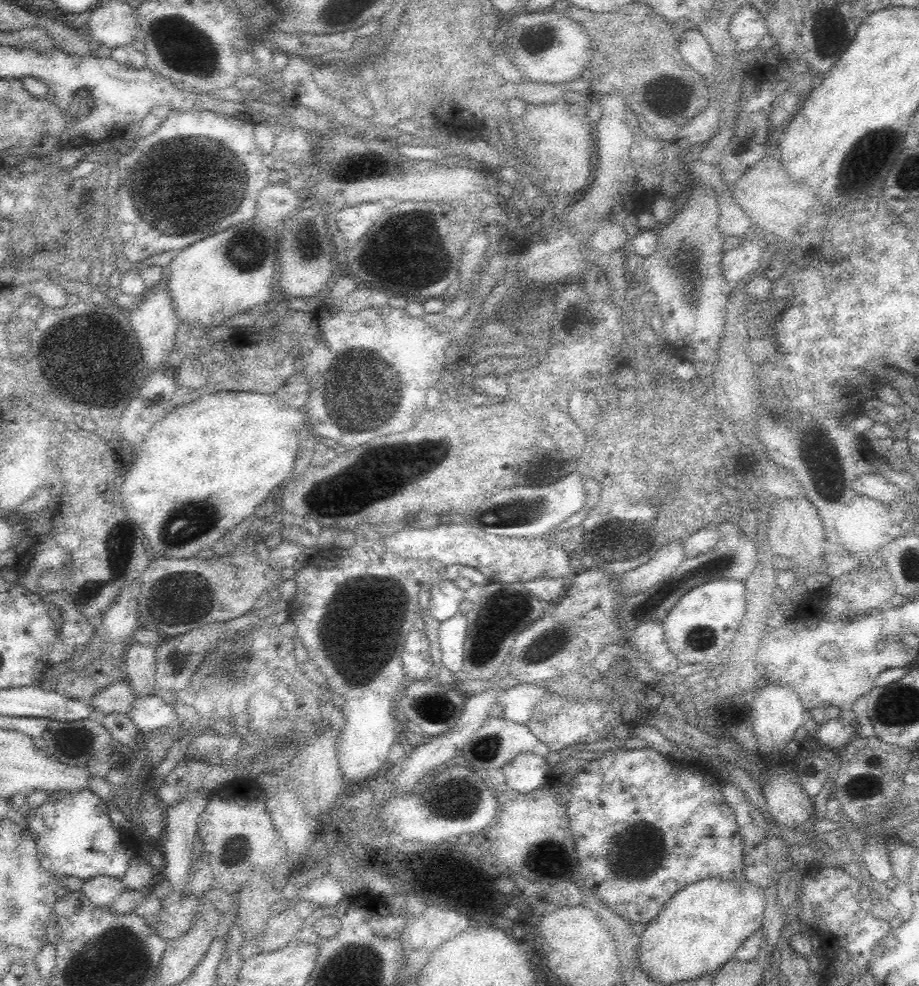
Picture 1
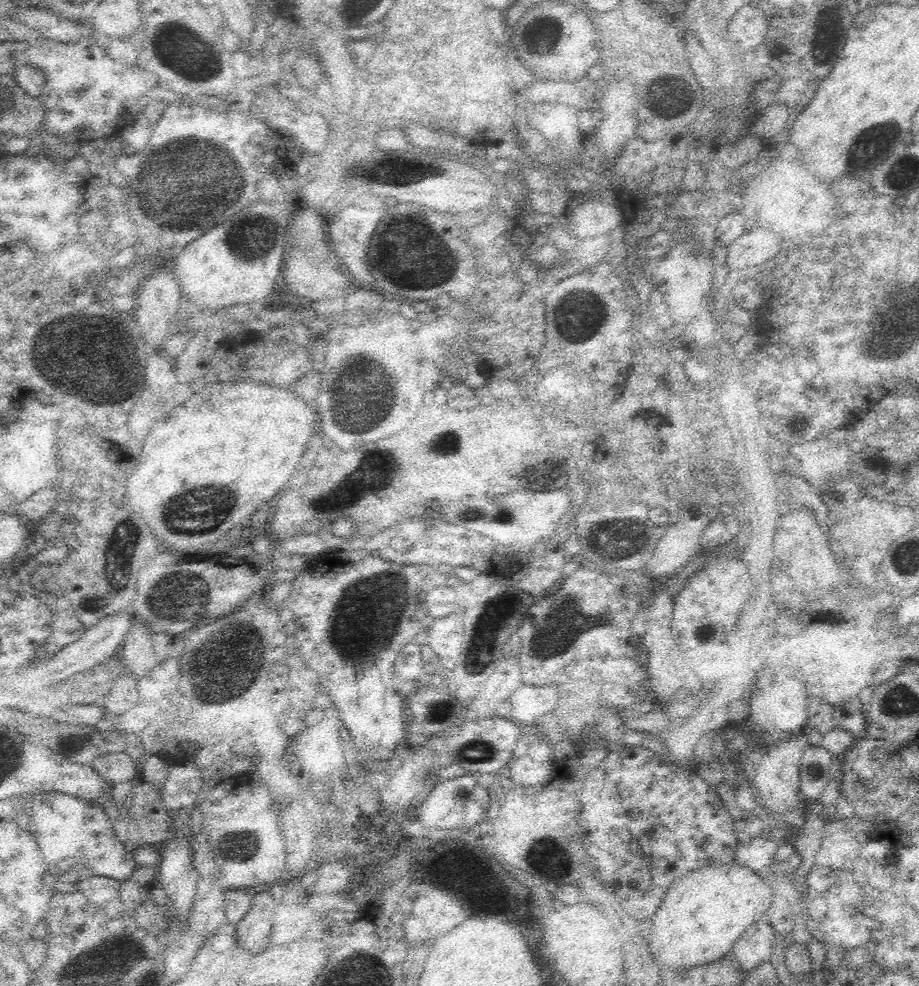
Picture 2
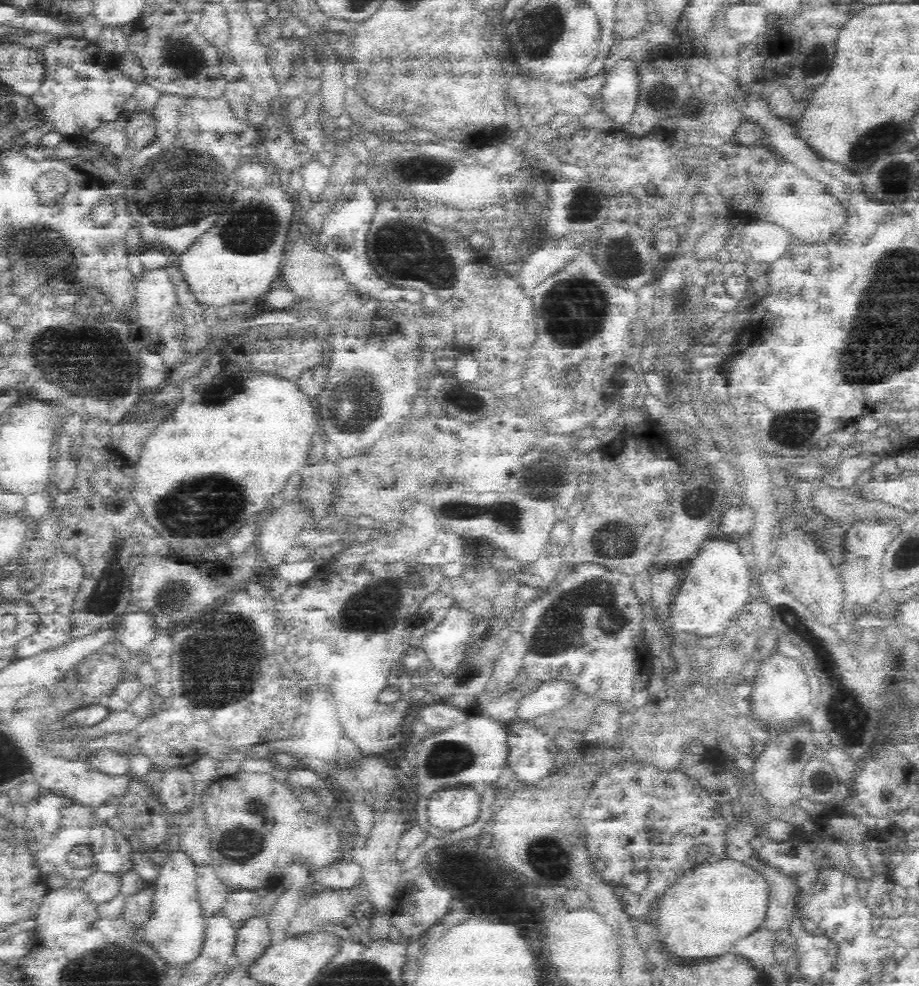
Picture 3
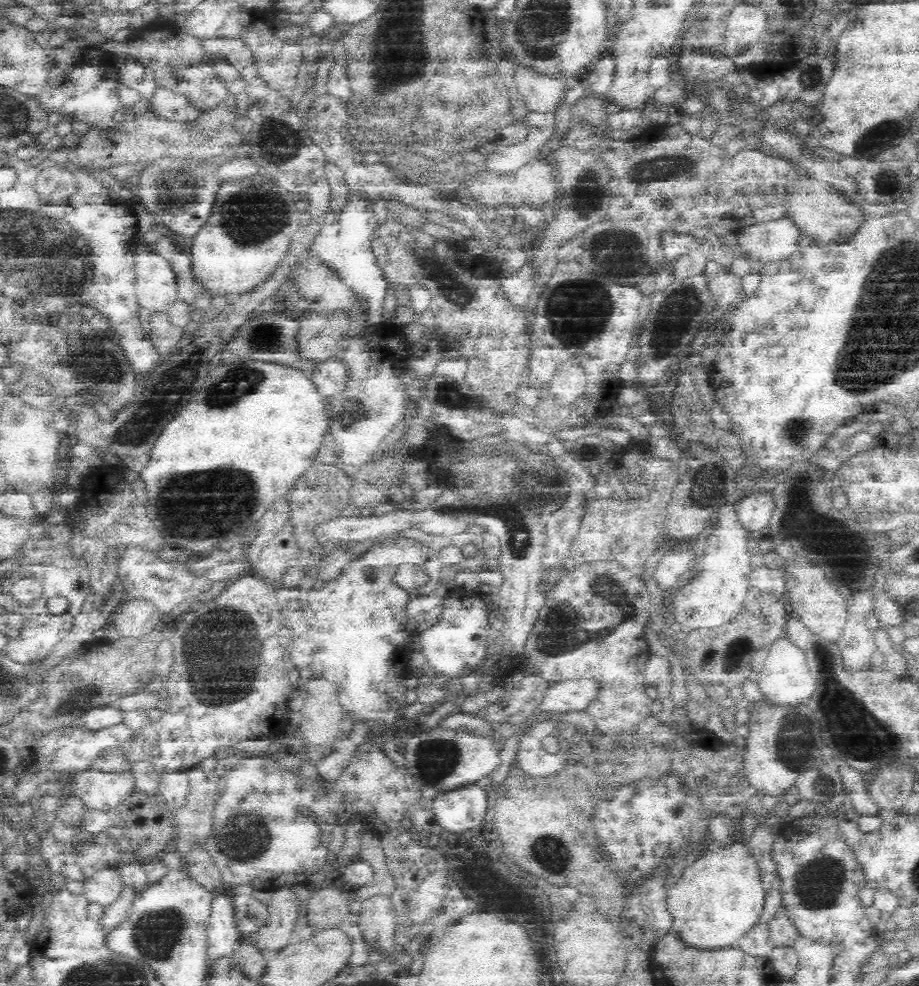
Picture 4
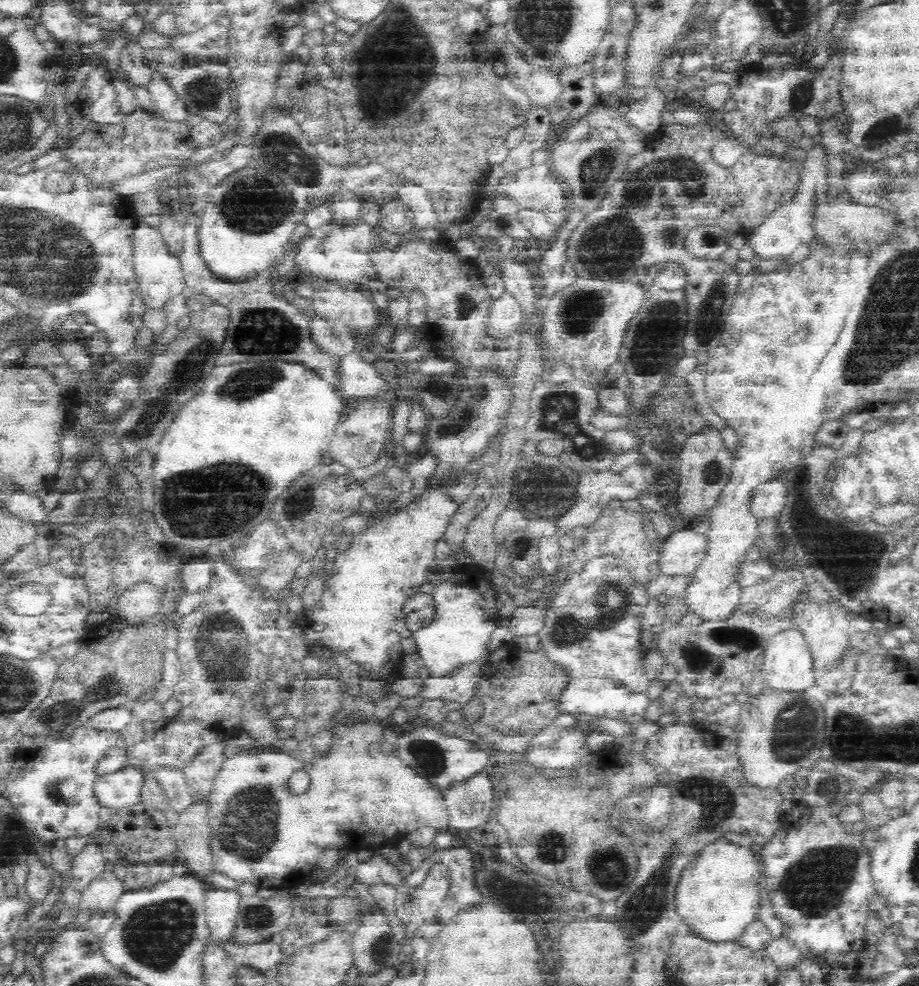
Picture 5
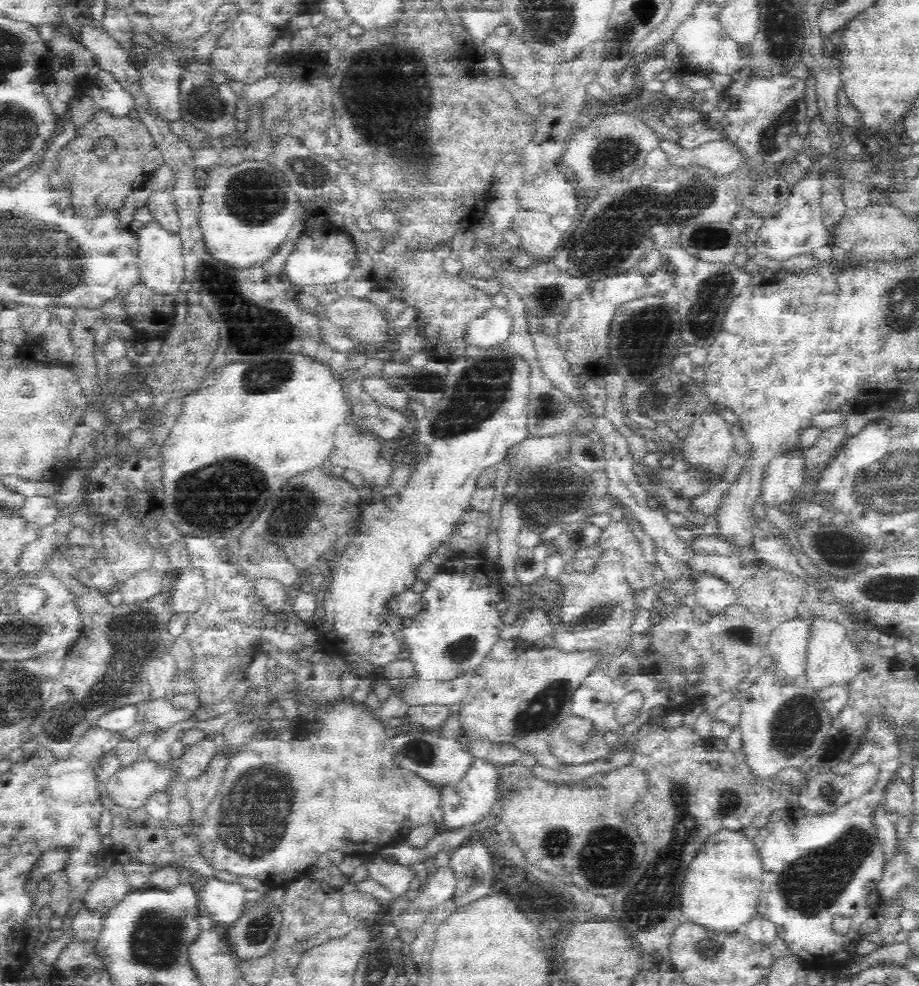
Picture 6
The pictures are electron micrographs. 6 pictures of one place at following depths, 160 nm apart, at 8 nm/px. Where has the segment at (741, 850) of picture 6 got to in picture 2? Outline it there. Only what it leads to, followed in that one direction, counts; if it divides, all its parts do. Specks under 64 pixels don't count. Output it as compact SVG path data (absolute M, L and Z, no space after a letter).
M735 861L694 870L668 889L655 916L643 928L646 936L652 938L649 952L668 970L694 968L728 957L728 952L746 933L760 923L770 921L771 899L771 888L767 881L751 870L738 866Z

